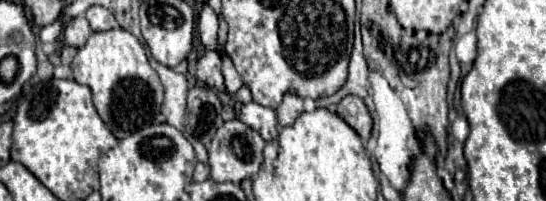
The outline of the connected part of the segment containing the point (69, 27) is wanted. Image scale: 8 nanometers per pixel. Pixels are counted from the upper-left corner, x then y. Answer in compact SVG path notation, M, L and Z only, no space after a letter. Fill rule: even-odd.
M76 16L64 26L64 44L74 46L74 48L82 48L90 34L92 34L92 30L90 30L90 24L86 22L86 18Z

